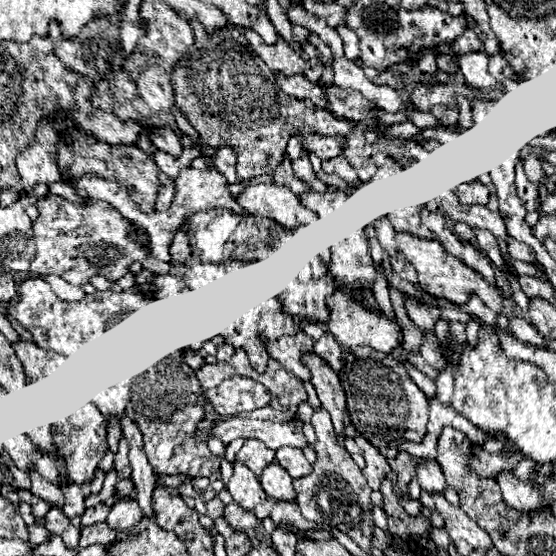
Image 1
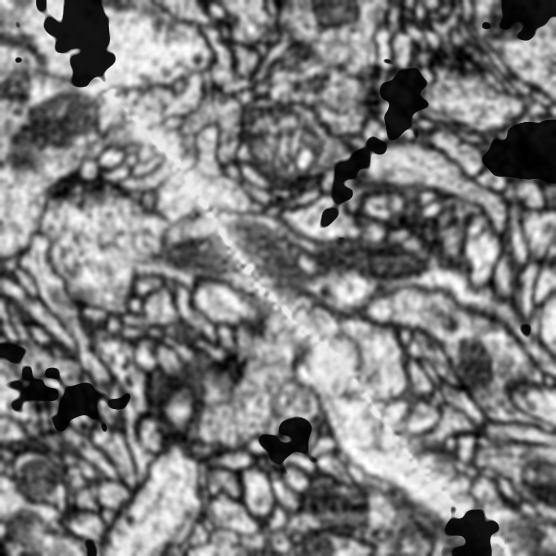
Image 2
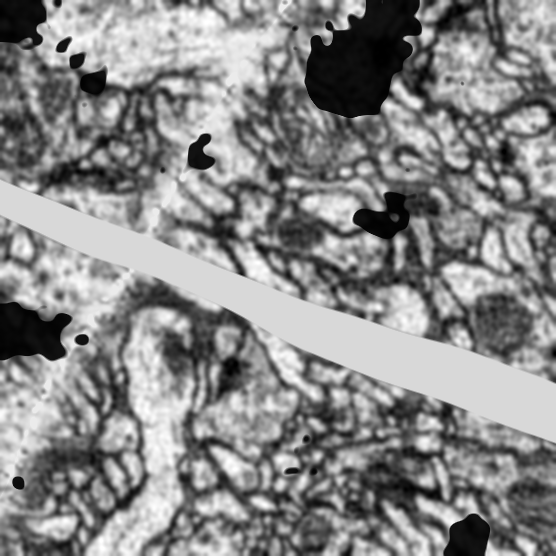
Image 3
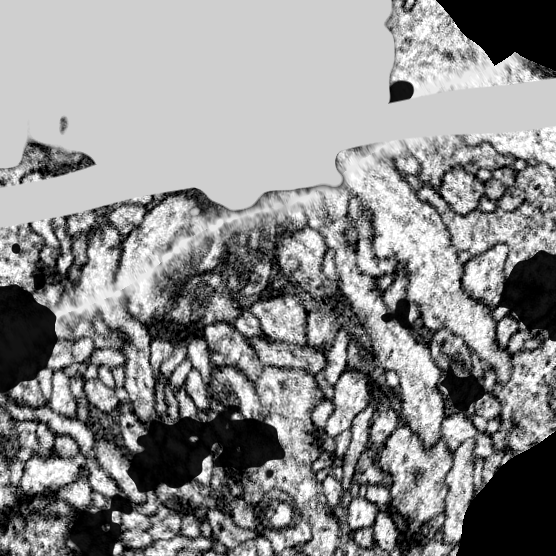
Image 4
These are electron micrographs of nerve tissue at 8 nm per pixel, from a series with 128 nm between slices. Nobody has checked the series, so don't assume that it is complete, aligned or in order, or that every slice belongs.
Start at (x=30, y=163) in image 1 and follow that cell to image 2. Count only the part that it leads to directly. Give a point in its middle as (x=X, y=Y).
(x=89, y=172)

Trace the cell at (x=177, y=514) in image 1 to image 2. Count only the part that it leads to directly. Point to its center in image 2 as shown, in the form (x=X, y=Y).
(x=111, y=440)

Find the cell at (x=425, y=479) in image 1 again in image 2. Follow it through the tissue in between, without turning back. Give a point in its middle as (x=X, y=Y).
(x=424, y=418)

